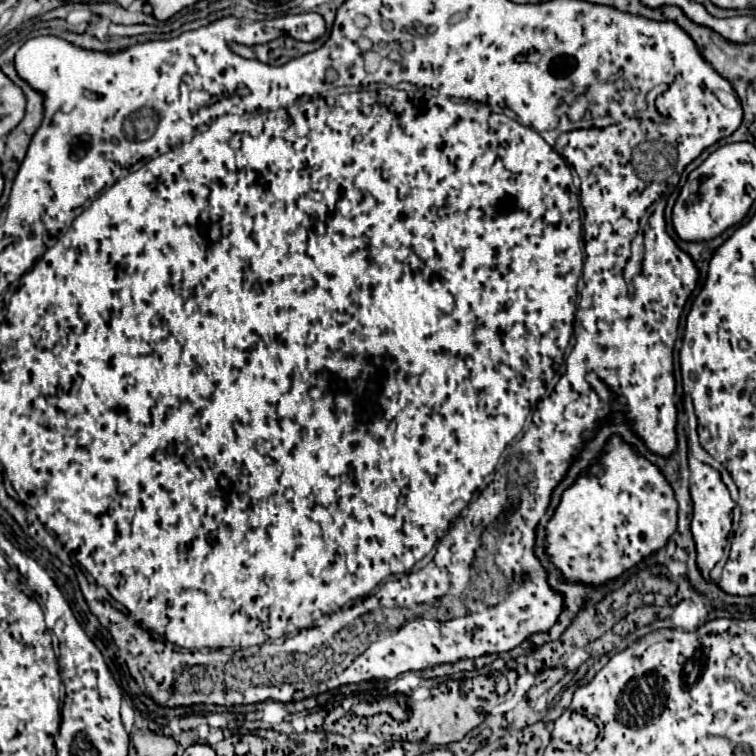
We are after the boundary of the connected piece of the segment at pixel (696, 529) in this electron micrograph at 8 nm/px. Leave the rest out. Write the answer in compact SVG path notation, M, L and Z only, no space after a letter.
M688 459L690 463L690 493L694 501L694 519L692 519L692 533L696 539L696 551L698 551L698 567L708 577L710 571L716 567L716 563L724 555L724 547L730 537L732 527L732 509L734 501L728 493L728 487L720 479L720 473L710 467L708 463L702 463L698 459Z

